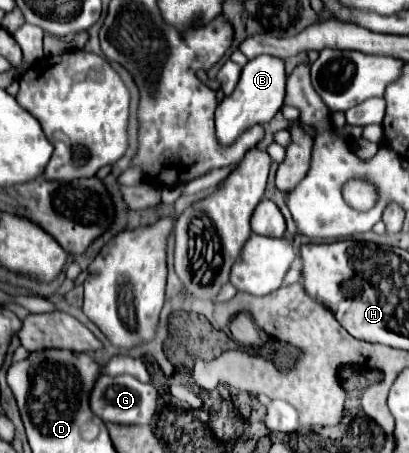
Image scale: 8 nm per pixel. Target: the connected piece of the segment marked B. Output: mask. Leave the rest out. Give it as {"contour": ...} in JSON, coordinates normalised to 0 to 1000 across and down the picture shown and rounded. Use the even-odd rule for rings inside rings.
{"contour":[[[626,126],[626,130],[606,135],[592,152],[577,196],[528,241],[528,307],[533,307],[533,316],[543,325],[557,325],[601,285],[665,267],[670,254],[694,232],[694,210],[699,210],[694,135],[685,135],[675,126]]]}

